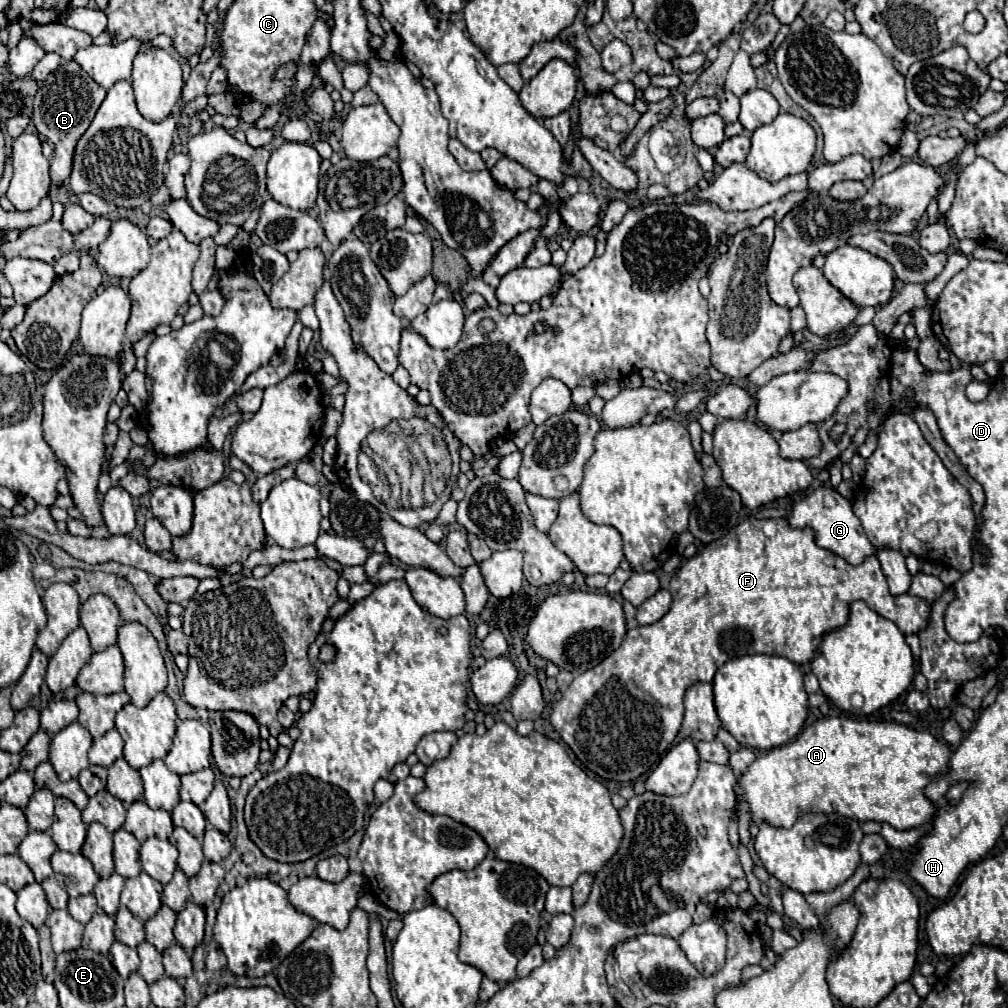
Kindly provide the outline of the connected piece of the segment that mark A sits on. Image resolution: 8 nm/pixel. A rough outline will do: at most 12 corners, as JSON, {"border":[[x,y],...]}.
{"border":[[820,717],[736,779],[752,823],[832,813],[908,831],[950,749]]}

